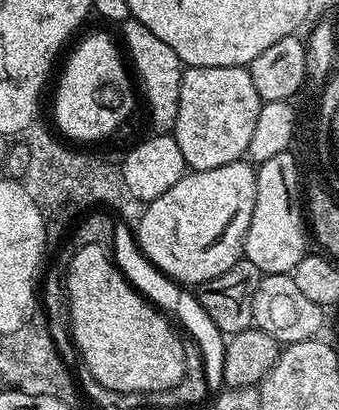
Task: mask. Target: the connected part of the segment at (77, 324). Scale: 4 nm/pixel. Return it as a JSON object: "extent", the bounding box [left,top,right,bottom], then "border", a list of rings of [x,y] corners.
{"extent":[65,244,187,393],"border":[[[87,244],[84,248],[73,251],[69,255],[70,262],[65,267],[66,271],[66,290],[70,298],[69,308],[69,329],[72,331],[73,343],[77,347],[77,353],[81,360],[86,360],[90,364],[90,369],[101,379],[104,388],[115,390],[116,393],[156,393],[160,390],[170,389],[176,385],[185,375],[187,347],[182,347],[182,342],[178,339],[179,331],[173,325],[169,326],[167,315],[163,311],[155,308],[142,297],[130,284],[128,279],[122,275],[121,271],[115,266],[111,251],[100,244]]]}

